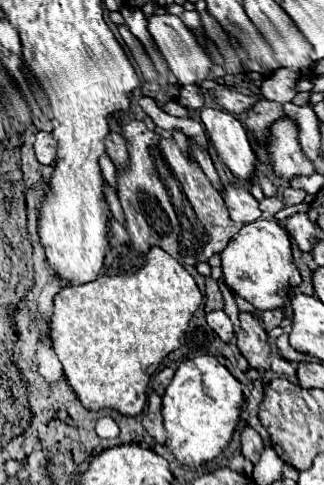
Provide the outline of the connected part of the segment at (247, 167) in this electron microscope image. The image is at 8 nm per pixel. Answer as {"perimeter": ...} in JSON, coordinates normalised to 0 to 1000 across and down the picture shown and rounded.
{"perimeter":[[[630,219],[617,243],[636,260],[642,285],[667,313],[728,367],[778,367],[790,346],[790,318],[765,293],[753,260],[704,231]]]}

